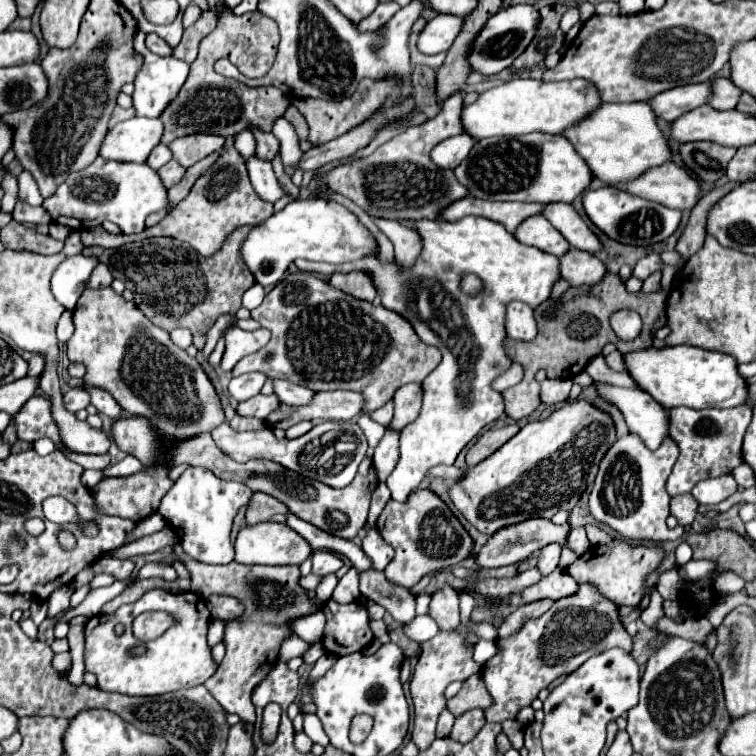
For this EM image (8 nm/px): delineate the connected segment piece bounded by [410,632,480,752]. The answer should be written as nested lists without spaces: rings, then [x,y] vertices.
[[[438,632],[432,640],[422,644],[422,654],[410,680],[410,694],[414,702],[412,742],[418,746],[420,752],[428,750],[430,744],[436,740],[434,730],[436,730],[436,720],[446,706],[446,698],[444,698],[446,686],[454,680],[466,680],[478,670],[480,666],[472,660],[472,642],[466,638],[464,632]]]

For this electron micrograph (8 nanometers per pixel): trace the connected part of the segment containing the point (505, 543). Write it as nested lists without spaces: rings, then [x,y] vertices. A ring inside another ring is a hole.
[[[532,518],[532,520],[526,520],[524,524],[512,524],[512,528],[502,528],[488,540],[484,550],[478,554],[478,566],[480,568],[498,568],[498,566],[506,566],[506,564],[518,564],[518,562],[526,560],[528,556],[536,554],[540,548],[544,548],[550,542],[560,542],[562,546],[568,546],[568,534],[570,534],[570,524],[556,526],[544,518]]]

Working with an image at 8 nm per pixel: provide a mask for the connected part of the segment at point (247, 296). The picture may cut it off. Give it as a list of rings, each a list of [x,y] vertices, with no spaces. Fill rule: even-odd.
[[[254,284],[252,288],[248,288],[246,292],[244,292],[244,296],[242,296],[242,306],[244,308],[248,308],[248,310],[254,310],[254,308],[258,308],[258,304],[264,300],[264,288],[260,286],[260,284]]]

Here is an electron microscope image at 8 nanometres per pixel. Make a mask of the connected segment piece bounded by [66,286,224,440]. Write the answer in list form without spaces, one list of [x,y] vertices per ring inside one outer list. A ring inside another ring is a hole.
[[[110,286],[98,290],[88,288],[82,294],[80,304],[74,310],[74,326],[76,330],[72,338],[66,342],[66,354],[70,362],[82,362],[86,366],[86,384],[106,388],[124,410],[154,422],[166,440],[180,440],[196,436],[200,432],[210,432],[214,426],[224,422],[220,398],[202,364],[194,356],[188,356],[182,348],[178,348],[168,332],[154,326],[140,312],[140,308],[136,308],[134,302],[126,302]]]

